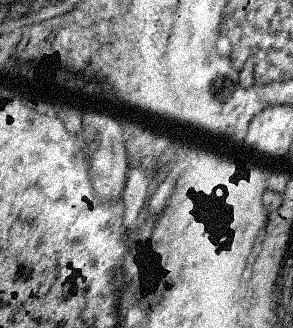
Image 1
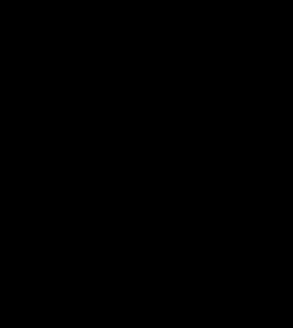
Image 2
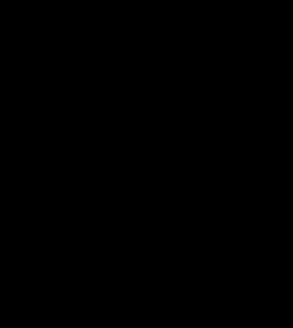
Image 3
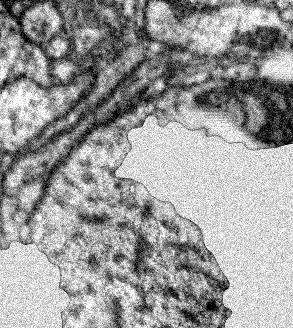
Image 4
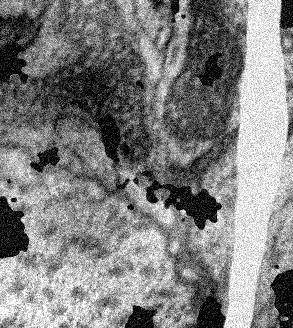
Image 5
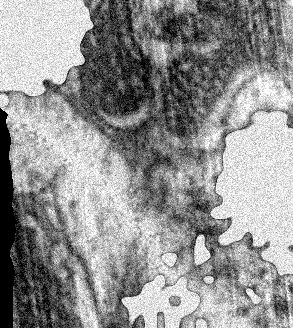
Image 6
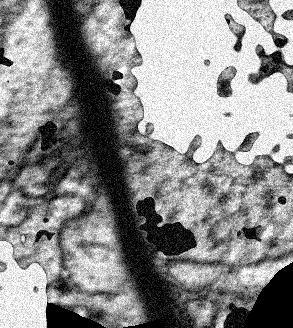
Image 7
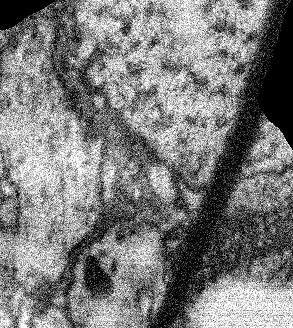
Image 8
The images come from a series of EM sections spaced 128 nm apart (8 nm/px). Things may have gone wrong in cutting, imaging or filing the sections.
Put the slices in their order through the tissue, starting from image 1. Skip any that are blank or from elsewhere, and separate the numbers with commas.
1, 8, 5, 6, 7, 4

